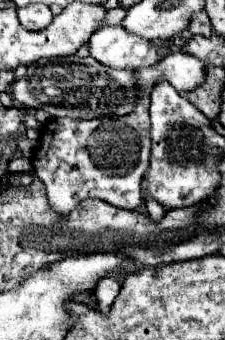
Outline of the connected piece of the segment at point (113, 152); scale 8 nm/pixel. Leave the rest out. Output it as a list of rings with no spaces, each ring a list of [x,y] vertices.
[[[171,52],[159,64],[151,68],[135,70],[135,110],[127,116],[113,116],[109,120],[93,118],[51,118],[41,134],[41,144],[33,156],[33,172],[45,184],[47,202],[59,214],[67,216],[81,200],[99,198],[117,208],[135,210],[141,202],[141,180],[147,170],[151,154],[149,138],[149,96],[159,80],[167,80],[177,92],[191,90],[203,80],[203,68],[199,58],[187,52]]]

